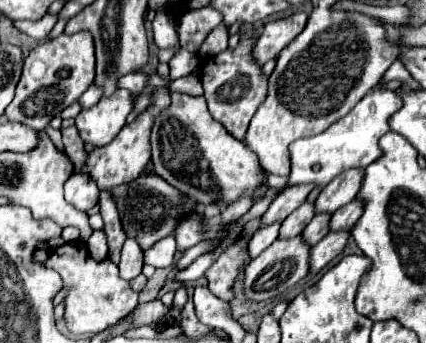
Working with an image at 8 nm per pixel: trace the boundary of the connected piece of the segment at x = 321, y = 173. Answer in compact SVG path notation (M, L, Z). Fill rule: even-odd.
M380 80L364 100L360 100L344 120L338 120L328 128L328 132L302 138L290 144L292 152L292 172L288 176L288 186L300 184L300 182L316 182L316 184L328 184L334 176L348 168L366 168L374 160L382 156L382 150L378 146L378 140L390 132L388 120L402 108L402 98L396 94L396 90L386 90L384 82ZM314 164L320 166L320 170L314 170Z

